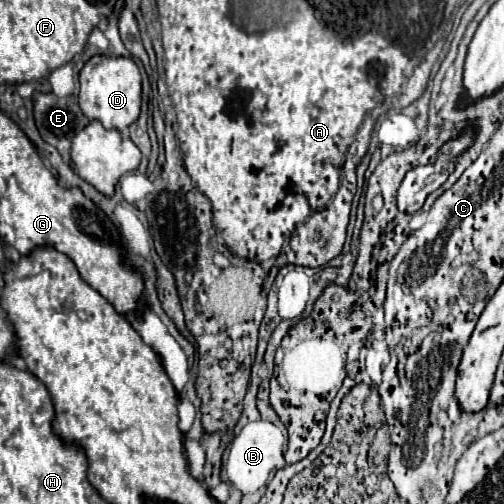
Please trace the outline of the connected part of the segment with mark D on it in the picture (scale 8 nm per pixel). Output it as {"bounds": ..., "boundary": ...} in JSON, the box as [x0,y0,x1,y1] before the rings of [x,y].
{"bounds":[78,56,140,130],"boundary":[[[92,56],[80,70],[80,94],[78,102],[88,118],[100,120],[106,128],[122,130],[130,126],[140,114],[140,70],[132,58],[124,56]]]}

